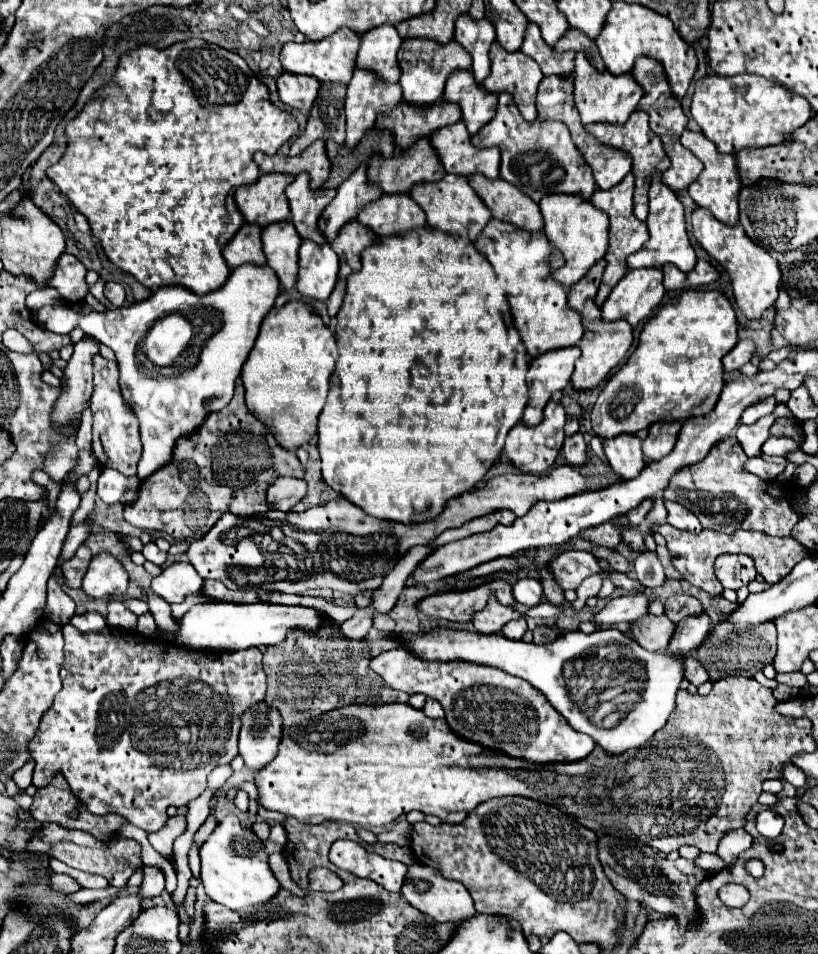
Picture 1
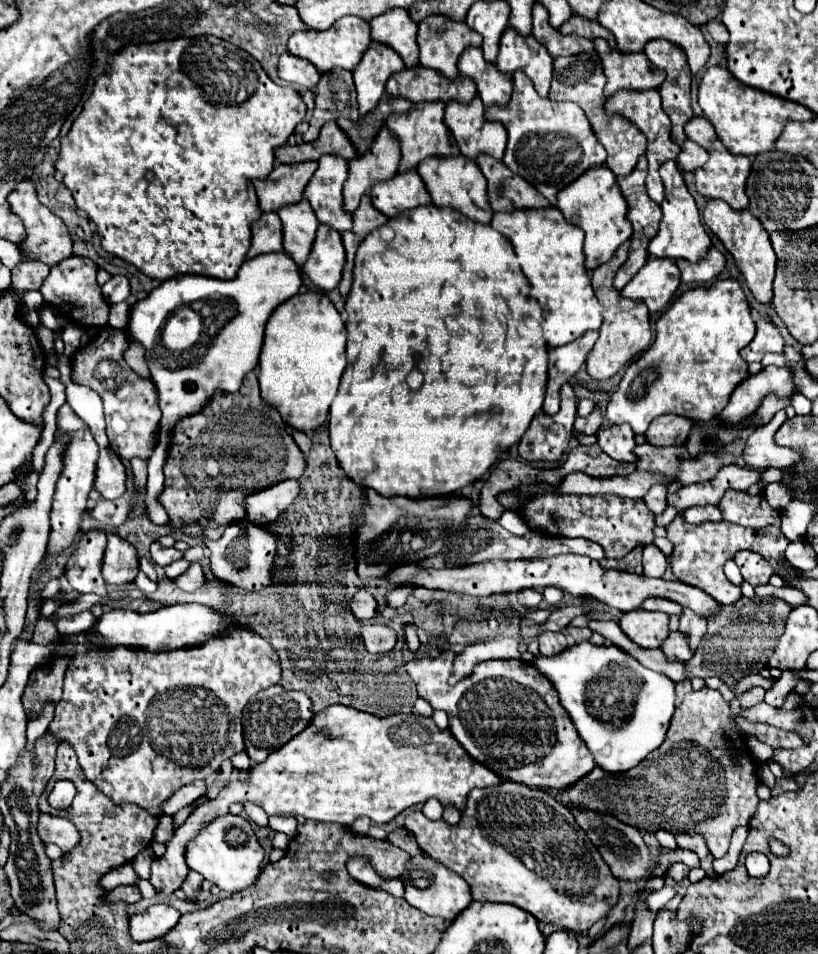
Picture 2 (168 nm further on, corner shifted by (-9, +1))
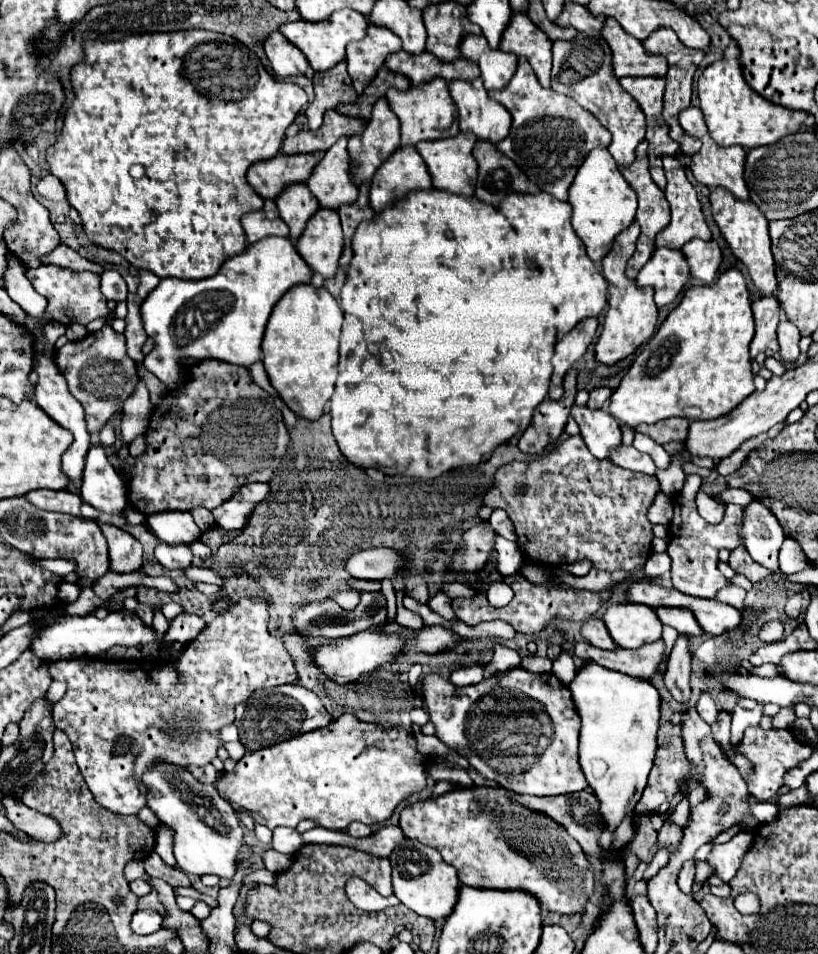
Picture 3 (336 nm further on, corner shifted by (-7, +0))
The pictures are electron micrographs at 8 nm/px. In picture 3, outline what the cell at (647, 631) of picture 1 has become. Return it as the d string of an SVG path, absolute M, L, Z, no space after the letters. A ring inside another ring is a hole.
M610 605L602 619L618 647L638 649L662 637L662 623L648 605Z

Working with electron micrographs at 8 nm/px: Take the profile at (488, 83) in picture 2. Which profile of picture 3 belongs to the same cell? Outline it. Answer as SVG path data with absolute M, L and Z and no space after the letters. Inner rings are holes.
M466 35L462 41L462 57L474 61L482 71L484 87L504 89L506 83L514 77L518 57L512 53L502 53L500 49L492 51L482 35Z

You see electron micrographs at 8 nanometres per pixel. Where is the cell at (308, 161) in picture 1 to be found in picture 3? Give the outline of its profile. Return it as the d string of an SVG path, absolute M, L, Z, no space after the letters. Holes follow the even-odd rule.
M326 111L324 123L318 131L300 131L294 137L286 137L282 145L282 153L300 155L300 153L328 151L340 137L360 135L362 129L364 129L364 121L338 115L336 111Z

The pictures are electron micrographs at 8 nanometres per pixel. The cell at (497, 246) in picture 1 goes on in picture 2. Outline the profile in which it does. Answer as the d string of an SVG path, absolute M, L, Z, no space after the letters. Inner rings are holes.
M556 206L500 212L492 216L492 226L498 228L516 248L520 270L532 284L530 296L536 298L542 306L550 346L568 344L582 332L600 328L602 312L590 282L590 274L584 266L584 232L580 232L580 228L570 224Z

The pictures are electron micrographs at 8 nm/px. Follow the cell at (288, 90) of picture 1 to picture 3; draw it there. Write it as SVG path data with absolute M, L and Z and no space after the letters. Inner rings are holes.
M272 33L266 39L266 55L272 63L274 75L278 79L286 79L286 77L296 77L296 75L306 75L308 71L308 61L306 57L302 57L302 51L298 47L294 47L286 37L282 37L282 33Z

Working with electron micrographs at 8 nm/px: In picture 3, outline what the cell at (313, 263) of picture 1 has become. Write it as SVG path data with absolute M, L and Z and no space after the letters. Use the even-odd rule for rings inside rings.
M318 209L308 221L302 237L296 241L296 251L314 273L332 279L338 271L342 253L342 227L336 211Z

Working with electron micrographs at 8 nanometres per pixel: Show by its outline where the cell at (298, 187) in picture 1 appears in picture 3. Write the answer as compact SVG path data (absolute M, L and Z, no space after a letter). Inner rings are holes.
M340 137L318 163L310 179L306 181L310 193L318 199L322 209L338 209L340 205L354 203L358 189L352 185L348 175L348 153L346 137Z

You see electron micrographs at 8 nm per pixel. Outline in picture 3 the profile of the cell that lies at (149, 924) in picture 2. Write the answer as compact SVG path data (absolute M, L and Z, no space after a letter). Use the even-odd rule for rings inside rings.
M144 909L144 911L136 911L132 917L132 931L136 935L150 935L156 933L164 923L164 915L152 909Z

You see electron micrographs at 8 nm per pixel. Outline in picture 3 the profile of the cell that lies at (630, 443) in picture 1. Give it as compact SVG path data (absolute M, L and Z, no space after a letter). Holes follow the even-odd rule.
M574 405L572 417L580 425L580 435L594 457L608 459L610 449L616 449L622 443L620 425L612 415Z

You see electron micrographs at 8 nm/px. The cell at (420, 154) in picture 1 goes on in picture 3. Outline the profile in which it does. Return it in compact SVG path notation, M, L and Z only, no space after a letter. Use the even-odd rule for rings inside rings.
M442 79L428 81L418 87L410 87L408 91L396 91L390 89L386 93L388 107L396 113L400 119L400 131L402 131L402 145L418 145L422 141L436 141L436 139L448 139L458 133L458 113L452 103L452 97L448 93L448 83Z

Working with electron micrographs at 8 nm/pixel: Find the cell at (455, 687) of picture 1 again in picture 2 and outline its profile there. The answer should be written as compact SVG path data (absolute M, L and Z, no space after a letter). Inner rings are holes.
M442 652L440 658L418 658L408 662L406 670L418 688L418 696L424 698L434 710L444 710L450 718L454 718L454 724L448 724L448 728L476 762L484 764L504 780L558 794L592 772L596 764L588 748L584 748L572 720L568 720L570 716L560 704L556 688L542 672L536 672L536 668L524 660L486 660L474 668L472 676L450 686L448 678L454 656L454 652Z

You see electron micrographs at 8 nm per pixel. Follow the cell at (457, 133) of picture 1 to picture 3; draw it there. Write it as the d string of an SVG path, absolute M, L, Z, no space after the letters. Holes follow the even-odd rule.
M480 77L474 81L450 81L448 89L458 107L460 131L470 131L476 139L492 145L506 137L512 117L502 105L490 101Z

